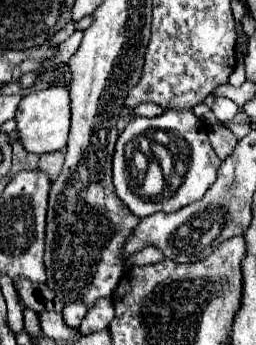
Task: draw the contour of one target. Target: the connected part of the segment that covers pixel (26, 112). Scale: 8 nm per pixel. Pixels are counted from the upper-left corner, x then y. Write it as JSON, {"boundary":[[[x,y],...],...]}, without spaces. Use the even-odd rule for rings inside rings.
{"boundary":[[[46,87],[40,91],[32,91],[22,97],[18,111],[18,139],[20,143],[38,155],[54,153],[66,147],[68,131],[70,131],[70,93],[66,87]]]}

